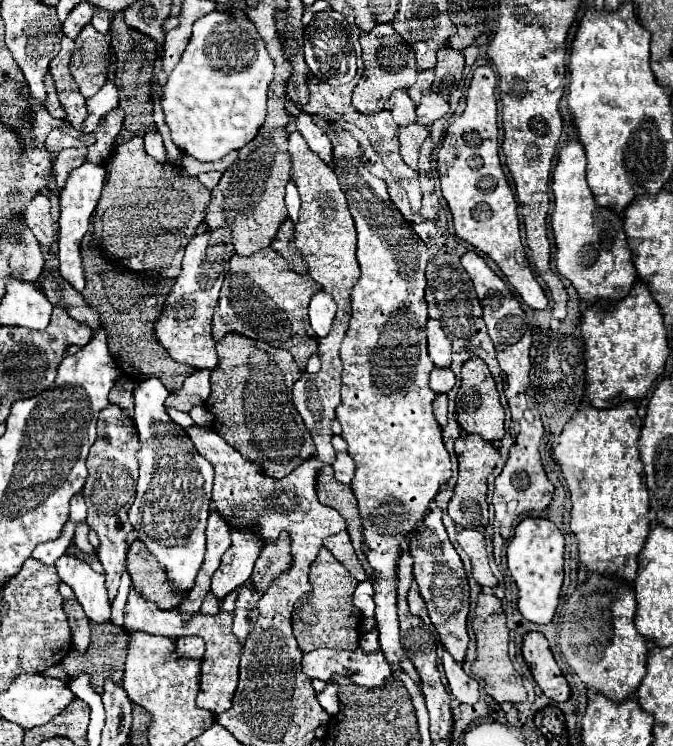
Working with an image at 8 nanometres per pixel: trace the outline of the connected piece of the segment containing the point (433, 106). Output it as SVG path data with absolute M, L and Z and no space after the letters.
M428 94L416 106L416 122L422 126L430 126L446 112L448 112L448 102L436 94Z

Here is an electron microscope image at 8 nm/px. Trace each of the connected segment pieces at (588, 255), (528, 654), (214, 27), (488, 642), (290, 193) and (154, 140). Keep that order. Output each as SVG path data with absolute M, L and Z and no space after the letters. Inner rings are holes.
M572 136L560 150L558 162L552 174L554 212L550 216L554 240L556 240L556 268L572 282L580 298L588 302L596 300L620 300L632 288L636 280L636 268L632 252L624 234L622 216L610 206L598 206L592 190L586 184L586 152L584 144Z
M540 632L526 634L522 654L542 692L554 702L566 702L570 698L570 686L564 674L560 672L544 634Z
M214 10L204 18L196 20L190 42L176 68L170 72L168 82L162 86L162 96L160 96L160 106L166 124L170 128L172 142L184 154L204 162L214 162L232 150L240 150L258 134L260 126L264 124L266 92L268 84L272 82L272 74L274 74L274 64L264 48L262 38L258 36L256 26L248 16Z
M488 594L478 596L478 606L476 606L476 614L472 620L472 628L476 634L476 642L478 642L476 660L472 664L472 674L484 680L486 694L492 696L498 704L502 704L502 702L514 702L514 704L524 702L526 700L526 688L522 686L522 678L514 670L512 660L508 656L506 616L502 610L502 602L496 596L488 596Z
M288 180L288 184L286 184L286 208L288 208L288 216L292 220L296 220L298 208L300 208L300 196L298 196L298 188L292 184L292 180Z
M146 136L144 142L146 142L146 152L148 152L152 158L156 158L158 162L166 162L166 160L168 160L168 158L166 158L166 148L164 148L160 136Z

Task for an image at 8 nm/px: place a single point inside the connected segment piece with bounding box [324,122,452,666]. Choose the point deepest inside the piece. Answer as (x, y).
(386, 411)

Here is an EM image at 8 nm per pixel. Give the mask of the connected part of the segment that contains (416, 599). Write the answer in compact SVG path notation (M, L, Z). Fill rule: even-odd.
M416 582L410 586L410 594L408 594L408 604L410 604L410 610L412 610L412 614L420 614L420 610L424 608L424 600L422 600L422 596L418 594L418 586L416 586Z

